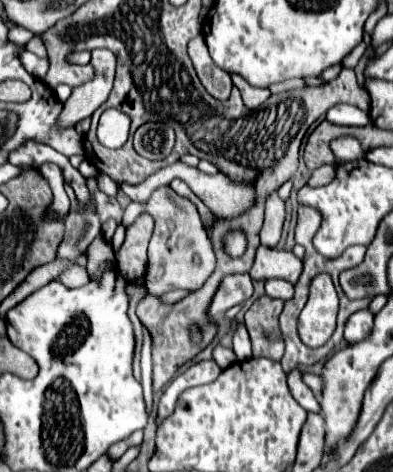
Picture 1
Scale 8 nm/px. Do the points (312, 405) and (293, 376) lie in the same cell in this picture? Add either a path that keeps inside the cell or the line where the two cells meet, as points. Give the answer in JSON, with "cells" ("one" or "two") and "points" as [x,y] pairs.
{"cells":"one","points":[[308,398]]}

